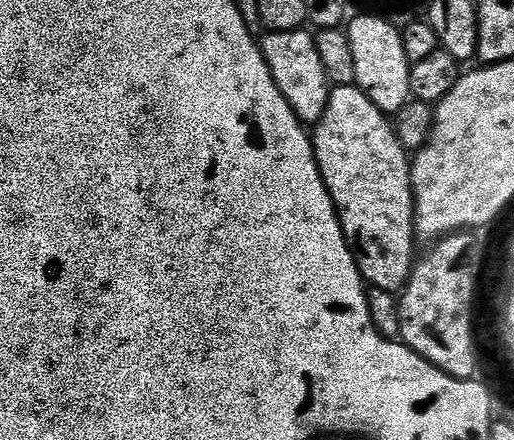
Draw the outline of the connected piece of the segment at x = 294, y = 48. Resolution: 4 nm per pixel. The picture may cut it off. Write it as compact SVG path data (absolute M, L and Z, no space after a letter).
M301 28L265 33L265 38L260 42L260 50L270 68L270 76L274 76L274 84L278 84L278 92L286 96L286 104L290 104L296 119L302 124L315 124L322 120L322 112L326 112L332 86L326 76L326 68L322 68L315 37L306 31Z

